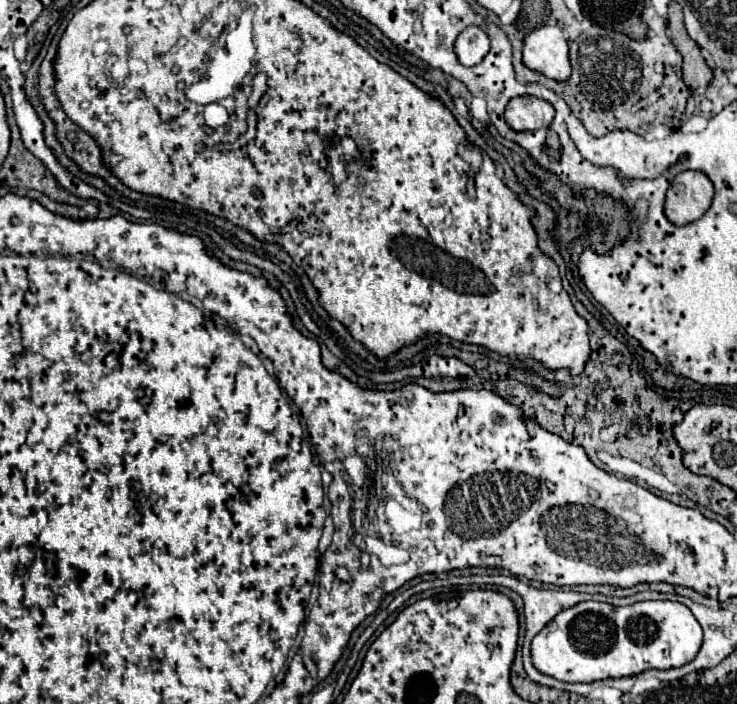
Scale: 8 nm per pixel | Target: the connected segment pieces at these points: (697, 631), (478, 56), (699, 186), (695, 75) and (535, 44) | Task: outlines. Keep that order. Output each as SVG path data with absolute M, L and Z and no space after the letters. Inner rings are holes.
M584 601L560 611L532 639L530 651L540 673L566 683L592 683L648 669L682 667L696 657L700 645L702 627L680 601L640 601L628 607Z
M478 25L466 27L456 39L456 55L460 63L466 67L478 65L488 55L488 49L490 49L490 39L486 31L480 29Z
M680 171L666 195L666 217L674 225L688 225L706 213L712 197L714 185L702 171Z
M670 3L668 27L670 27L672 43L678 47L678 51L684 57L682 67L684 67L686 85L696 93L702 93L708 87L708 83L712 81L712 69L704 61L702 49L696 45L696 41L692 41L688 37L686 29L684 29L684 13L678 3Z
M542 25L524 39L524 65L550 79L566 81L570 77L568 41L558 25Z

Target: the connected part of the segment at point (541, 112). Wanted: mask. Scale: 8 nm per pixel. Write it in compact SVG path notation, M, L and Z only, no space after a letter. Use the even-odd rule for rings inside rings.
M522 95L514 97L506 107L506 123L514 131L534 131L534 129L550 129L554 119L554 107L538 97Z

